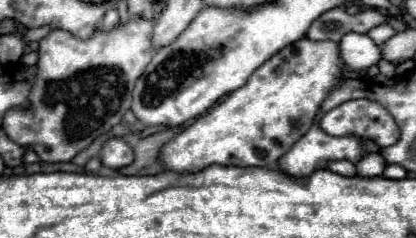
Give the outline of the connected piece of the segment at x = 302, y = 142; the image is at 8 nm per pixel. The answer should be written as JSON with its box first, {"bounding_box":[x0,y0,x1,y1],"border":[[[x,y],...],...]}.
{"bounding_box":[280,120,362,176],"border":[[[314,120],[310,130],[280,158],[280,166],[286,174],[308,176],[316,168],[324,168],[330,160],[350,160],[356,164],[362,158],[356,150],[360,150],[360,144],[356,148],[346,138],[326,134],[320,130],[318,120]]]}

